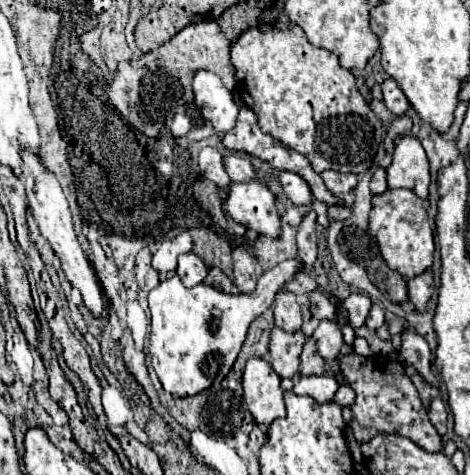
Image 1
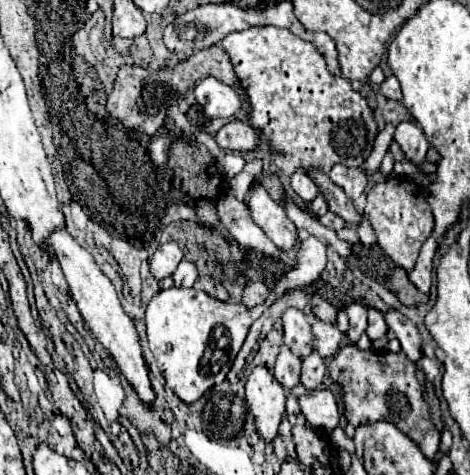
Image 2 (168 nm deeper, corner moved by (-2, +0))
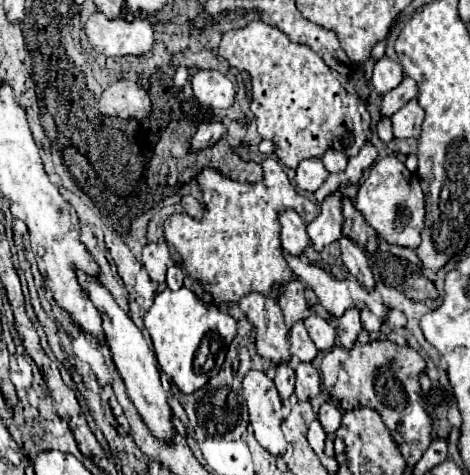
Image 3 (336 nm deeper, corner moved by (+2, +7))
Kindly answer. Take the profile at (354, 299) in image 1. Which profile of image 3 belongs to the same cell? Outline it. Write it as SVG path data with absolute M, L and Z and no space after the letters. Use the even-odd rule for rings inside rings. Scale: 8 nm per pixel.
M350 308L348 312L344 312L342 318L338 318L338 338L340 338L340 346L350 350L356 344L356 338L362 330L360 324L360 310Z

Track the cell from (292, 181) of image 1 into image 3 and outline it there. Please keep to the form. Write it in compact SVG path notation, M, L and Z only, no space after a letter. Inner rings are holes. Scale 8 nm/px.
M306 158L296 168L296 184L306 192L316 192L324 180L330 176L330 172L324 168L320 158Z

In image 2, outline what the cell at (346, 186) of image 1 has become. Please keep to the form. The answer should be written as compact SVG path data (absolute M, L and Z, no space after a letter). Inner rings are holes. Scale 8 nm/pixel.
M336 165L332 167L332 171L328 173L328 177L332 179L332 183L336 183L338 187L344 189L344 193L350 197L350 199L358 199L366 185L368 185L368 179L370 175L362 169L350 169L350 167L344 167L344 165Z

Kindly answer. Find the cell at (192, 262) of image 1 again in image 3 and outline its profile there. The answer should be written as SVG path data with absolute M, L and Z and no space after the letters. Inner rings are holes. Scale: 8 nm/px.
M172 264L166 272L166 284L170 290L180 290L182 288L182 280L184 280L184 272L178 264Z

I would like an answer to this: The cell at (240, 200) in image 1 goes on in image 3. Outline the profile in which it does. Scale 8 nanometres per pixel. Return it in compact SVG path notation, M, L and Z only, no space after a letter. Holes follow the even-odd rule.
M294 210L280 214L280 226L282 226L282 248L288 254L300 256L312 244L306 232L308 224Z

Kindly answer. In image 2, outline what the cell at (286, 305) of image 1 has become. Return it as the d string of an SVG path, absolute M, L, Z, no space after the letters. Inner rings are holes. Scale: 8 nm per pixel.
M288 307L282 315L282 325L284 325L284 343L298 357L308 355L308 351L312 351L312 333L306 315L296 307Z

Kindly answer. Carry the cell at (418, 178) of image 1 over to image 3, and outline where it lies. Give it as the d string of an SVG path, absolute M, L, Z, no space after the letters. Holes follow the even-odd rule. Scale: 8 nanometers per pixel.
M416 98L406 102L398 112L392 114L392 126L394 126L394 136L396 138L418 138L420 128L424 122L424 110L418 104Z

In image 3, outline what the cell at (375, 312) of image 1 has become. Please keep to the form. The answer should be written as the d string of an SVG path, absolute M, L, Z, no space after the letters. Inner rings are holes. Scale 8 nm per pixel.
M364 308L364 310L362 310L362 326L364 326L364 330L368 330L368 332L378 332L380 326L382 326L382 320L380 320L378 316L374 316L368 308Z

